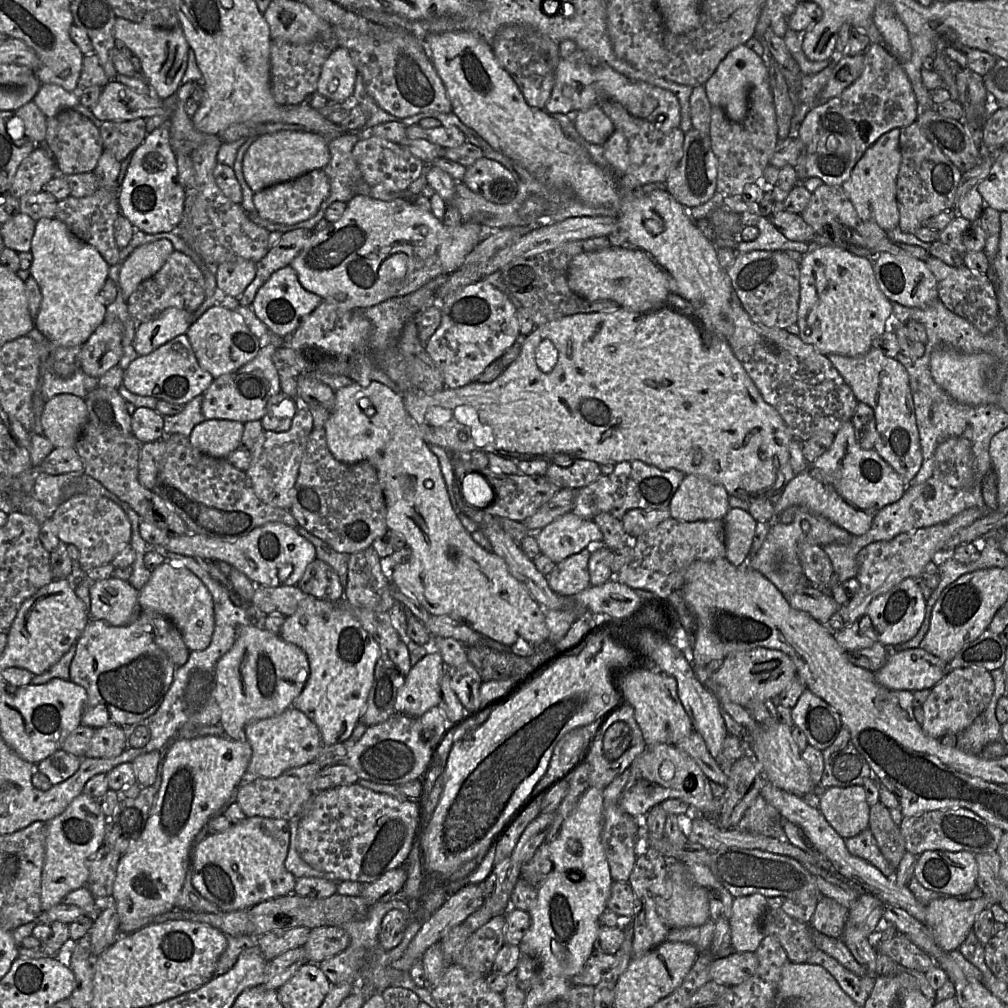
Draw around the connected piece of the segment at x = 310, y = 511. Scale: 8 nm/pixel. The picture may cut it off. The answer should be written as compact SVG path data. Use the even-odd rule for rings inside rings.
M314 428L309 435L289 511L299 526L340 553L354 554L363 551L372 546L377 538L388 532L385 497L375 467L367 461L351 464L338 461L328 448L325 428Z

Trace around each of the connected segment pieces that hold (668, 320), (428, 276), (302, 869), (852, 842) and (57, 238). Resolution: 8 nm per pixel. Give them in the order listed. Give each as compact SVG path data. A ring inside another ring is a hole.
M664 303L645 312L633 312L623 308L614 312L581 313L565 316L536 326L522 344L518 357L492 382L473 382L458 388L445 388L434 393L411 391L403 394L405 407L416 421L423 439L448 450L454 456L466 457L473 451L495 453L514 460L520 458L548 458L571 456L597 462L599 465L640 460L661 470L677 469L686 475L693 474L722 485L729 496L749 502L756 497L781 493L796 476L790 464L789 443L794 438L780 414L762 398L740 361L734 355L728 341L704 325L696 311L685 313L682 309ZM544 340L550 340L557 349L555 366L544 371L536 362L536 351Z
M355 195L347 203L346 211L339 220L320 232L314 231L291 266L307 291L319 295L323 300L345 301L346 308L363 309L415 292L438 275L450 275L462 266L476 245L492 232L491 227L475 222L448 226L436 218L432 210L426 210L413 201L400 198L384 201L367 195Z
M299 814L291 818L290 827L290 843L284 866L288 872L294 875L296 879L301 877L316 877L334 882L336 885L341 880L337 879L334 874L317 870L307 864L298 854L297 851L297 832L300 816Z
M869 828L858 835L845 839L848 851L875 866L886 877L893 879L895 869L881 853L876 839Z
M55 217L36 221L30 252L33 261L29 271L41 290L41 305L35 318L35 328L53 345L81 346L105 321L107 305L102 300L101 290L109 277L110 265L95 247L75 236L66 224Z

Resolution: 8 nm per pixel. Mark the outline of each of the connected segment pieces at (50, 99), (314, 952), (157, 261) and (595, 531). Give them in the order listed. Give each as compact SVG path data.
M42 84L33 102L47 118L51 118L79 104L79 97L77 92L68 92L59 85Z
M322 926L311 930L304 945L308 963L320 964L345 950L350 935L341 926Z
M159 239L138 246L126 258L119 272L119 281L125 300L146 279L157 273L175 251L167 239Z
M571 511L536 532L536 538L541 553L556 564L586 547L594 548L603 544L603 534L593 519L582 518Z

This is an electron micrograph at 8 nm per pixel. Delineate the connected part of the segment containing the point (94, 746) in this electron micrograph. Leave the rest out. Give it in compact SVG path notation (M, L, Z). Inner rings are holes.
M116 724L95 729L85 757L114 758L127 747L128 730Z

